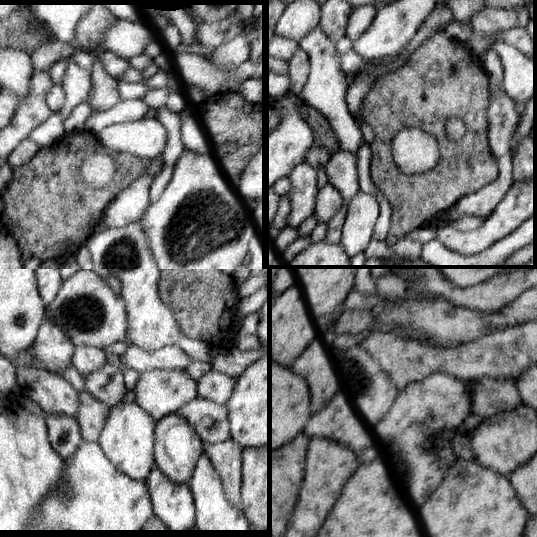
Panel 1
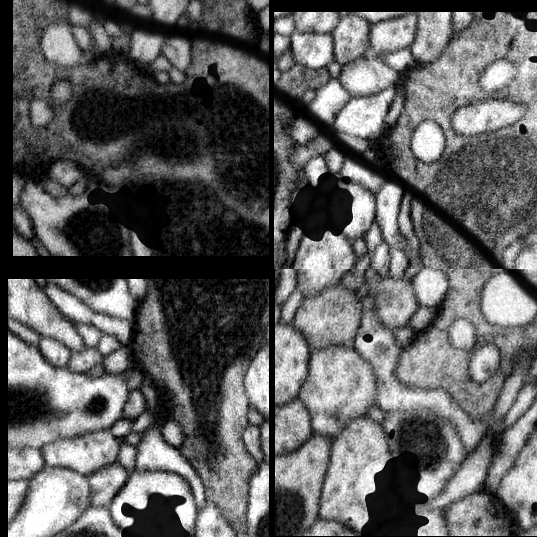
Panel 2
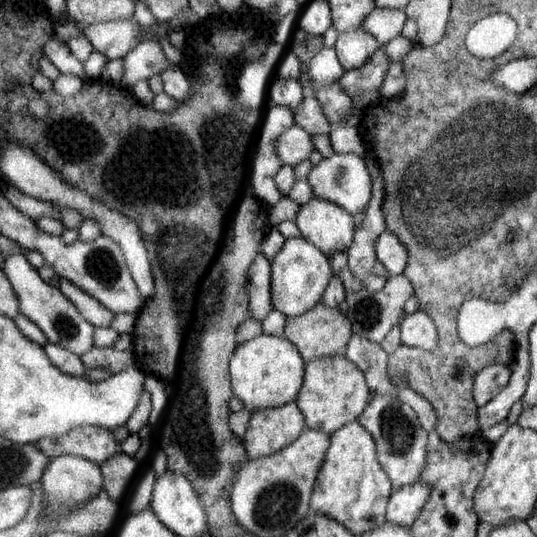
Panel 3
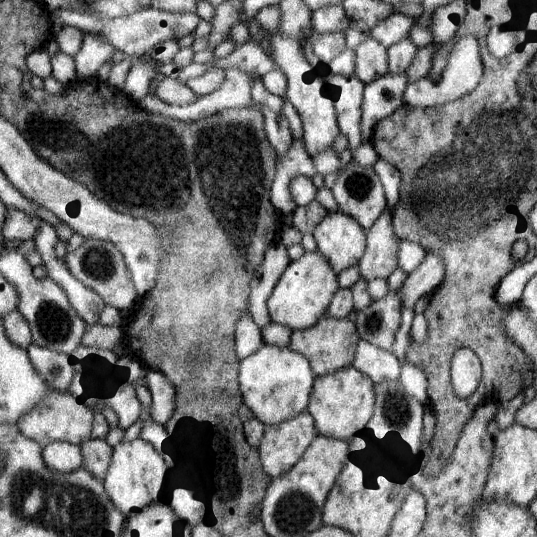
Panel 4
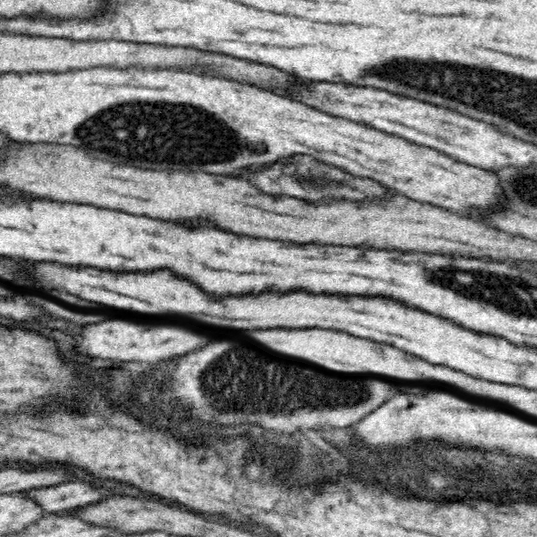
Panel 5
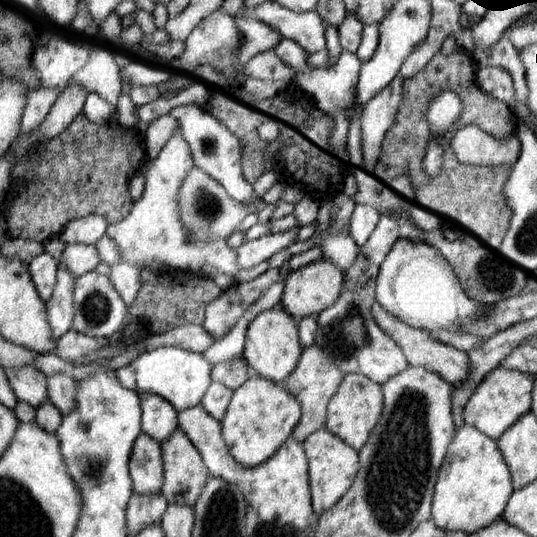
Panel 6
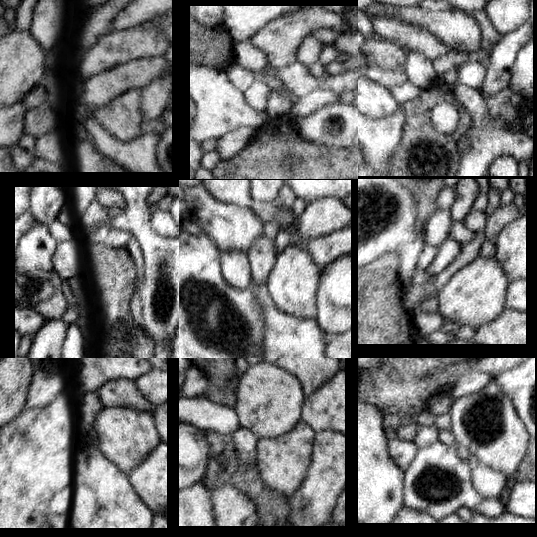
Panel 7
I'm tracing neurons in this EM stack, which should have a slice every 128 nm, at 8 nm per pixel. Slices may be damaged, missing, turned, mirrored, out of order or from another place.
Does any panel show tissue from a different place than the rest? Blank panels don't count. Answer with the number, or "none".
5

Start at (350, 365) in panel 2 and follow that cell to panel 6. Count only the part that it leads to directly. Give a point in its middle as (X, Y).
(359, 404)

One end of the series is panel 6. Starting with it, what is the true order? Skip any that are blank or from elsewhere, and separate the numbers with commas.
6, 1, 7, 4, 3, 2

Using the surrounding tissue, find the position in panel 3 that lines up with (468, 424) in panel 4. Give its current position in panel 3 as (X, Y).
(460, 421)

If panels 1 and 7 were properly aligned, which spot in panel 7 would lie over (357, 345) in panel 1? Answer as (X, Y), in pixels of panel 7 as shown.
(46, 148)

